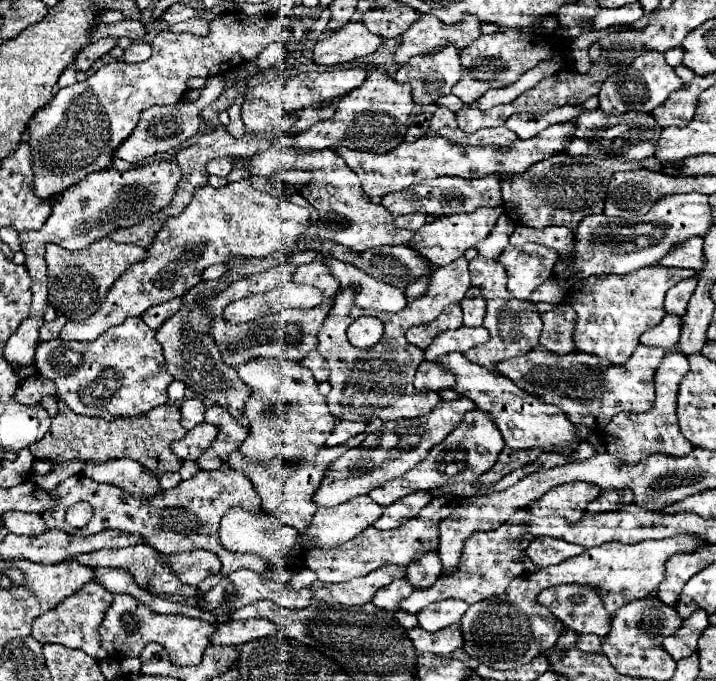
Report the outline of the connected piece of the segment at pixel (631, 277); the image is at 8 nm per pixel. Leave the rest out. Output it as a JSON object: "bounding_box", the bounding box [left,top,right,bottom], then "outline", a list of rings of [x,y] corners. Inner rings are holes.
{"bounding_box":[564,265,696,365],"outline":[[[650,265],[626,275],[598,275],[574,281],[574,285],[566,291],[564,301],[568,301],[578,313],[578,323],[574,329],[576,351],[604,357],[616,365],[628,361],[628,357],[638,345],[640,335],[650,327],[658,325],[666,315],[664,293],[676,281],[686,279],[690,273],[694,275],[696,271]],[[658,281],[662,285],[658,285]]]}

